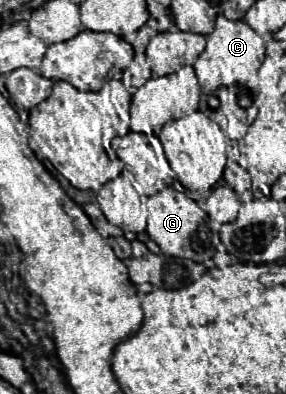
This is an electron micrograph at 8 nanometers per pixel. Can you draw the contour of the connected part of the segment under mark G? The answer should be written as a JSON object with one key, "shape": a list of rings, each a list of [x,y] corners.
{"shape":[[[165,188],[145,200],[145,208],[149,212],[147,218],[147,234],[161,248],[165,256],[177,256],[193,262],[209,262],[217,250],[217,242],[213,232],[207,226],[207,214],[183,192],[173,188]]]}

